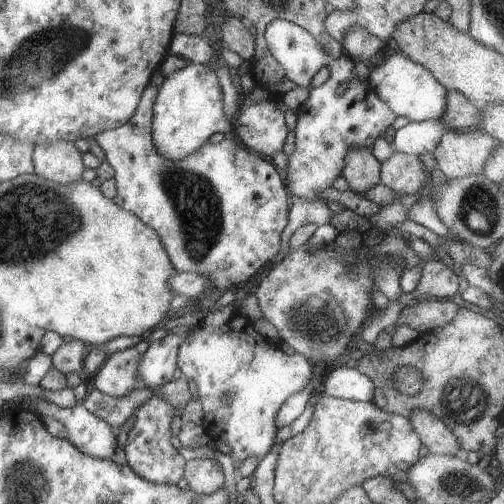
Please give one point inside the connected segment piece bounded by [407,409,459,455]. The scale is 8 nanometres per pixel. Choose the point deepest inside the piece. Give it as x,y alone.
437,437

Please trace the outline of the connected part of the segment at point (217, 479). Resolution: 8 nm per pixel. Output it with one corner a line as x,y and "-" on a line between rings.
215,458
190,459
183,478
186,478
189,490
198,495
212,494
224,486
224,473

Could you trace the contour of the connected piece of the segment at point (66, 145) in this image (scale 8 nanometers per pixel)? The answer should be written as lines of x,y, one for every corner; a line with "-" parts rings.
44,141
35,145
35,173
49,181
69,185
82,181
82,154
72,142

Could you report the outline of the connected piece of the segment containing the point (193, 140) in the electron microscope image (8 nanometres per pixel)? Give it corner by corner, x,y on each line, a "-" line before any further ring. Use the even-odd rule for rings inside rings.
190,63
183,67
182,70
171,73
164,79
164,83
159,87
159,91
153,104
154,108
154,143
155,149
171,161
181,161
188,155
201,150
208,138
216,132
228,135
228,130
234,128
230,120
224,114
222,108
222,88
218,84
218,78
209,64

